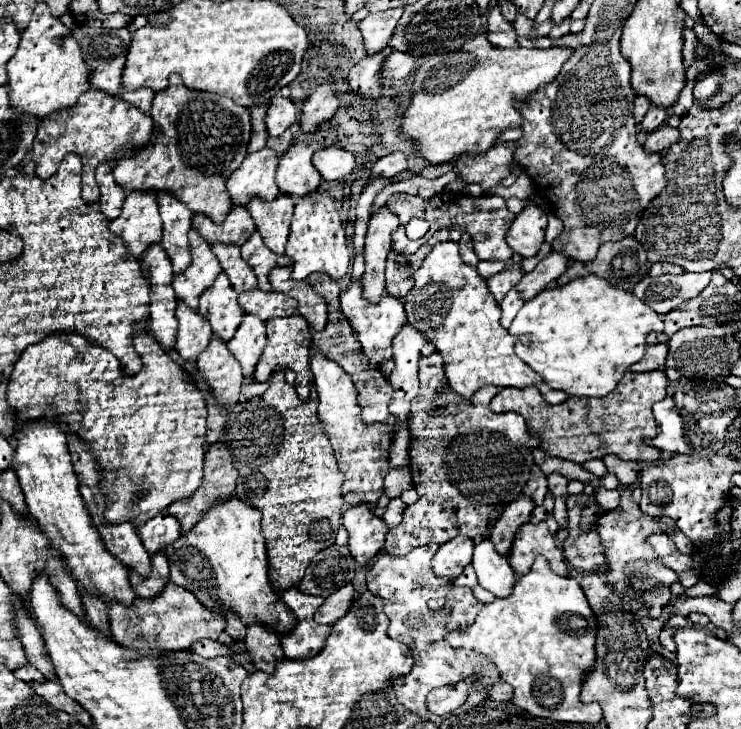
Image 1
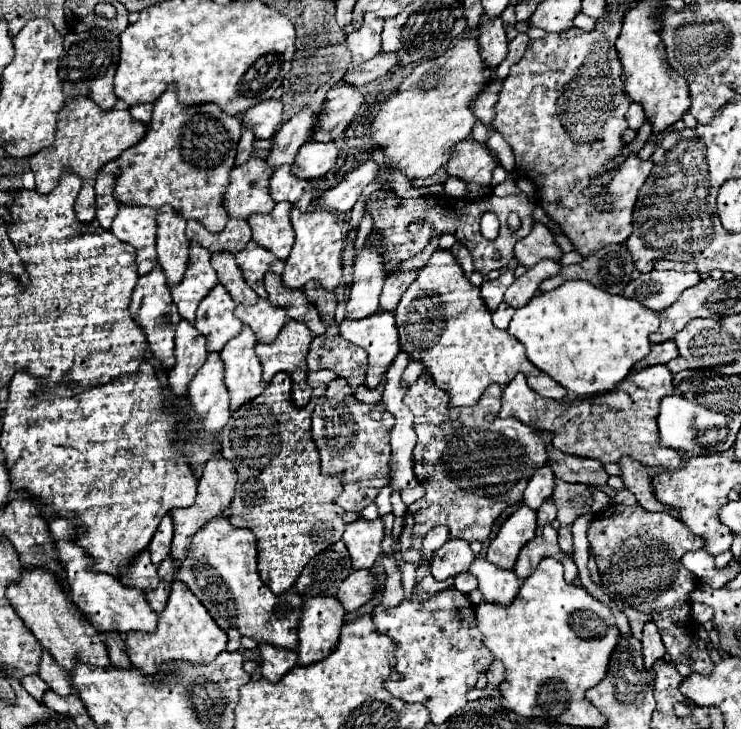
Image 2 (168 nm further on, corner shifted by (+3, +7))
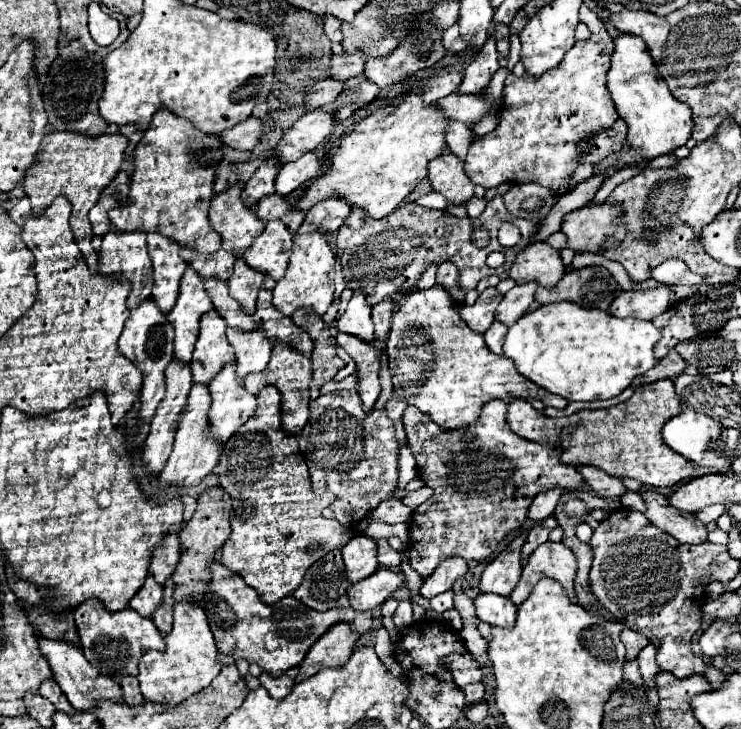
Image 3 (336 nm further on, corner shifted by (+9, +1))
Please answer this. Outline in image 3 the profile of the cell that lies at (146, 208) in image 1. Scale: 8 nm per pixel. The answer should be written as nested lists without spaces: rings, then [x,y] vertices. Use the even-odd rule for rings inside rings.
[[[109,231],[103,237],[103,245],[99,249],[99,273],[105,277],[115,277],[115,279],[131,283],[131,295],[127,299],[129,309],[135,309],[135,305],[139,305],[139,301],[145,301],[147,297],[151,297],[153,269],[151,269],[151,259],[147,253],[145,237],[147,235],[141,231],[135,231],[135,233]]]

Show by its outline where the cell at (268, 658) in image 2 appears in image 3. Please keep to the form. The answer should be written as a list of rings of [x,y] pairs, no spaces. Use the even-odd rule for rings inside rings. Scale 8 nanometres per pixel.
[[[293,667],[293,669],[287,669],[283,675],[279,677],[271,677],[267,673],[261,673],[259,681],[261,685],[267,689],[267,693],[273,697],[273,699],[283,699],[287,697],[287,693],[291,693],[291,687],[295,685],[295,677],[297,677],[299,669]]]

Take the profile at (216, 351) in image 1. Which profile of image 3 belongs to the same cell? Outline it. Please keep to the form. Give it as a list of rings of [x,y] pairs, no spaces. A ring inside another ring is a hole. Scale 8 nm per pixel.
[[[195,383],[191,387],[187,405],[183,409],[181,421],[179,421],[177,431],[175,431],[173,453],[171,453],[165,469],[159,475],[159,487],[167,487],[167,485],[193,487],[193,485],[199,485],[217,465],[221,451],[219,451],[219,445],[215,443],[215,439],[211,437],[211,427],[209,427],[209,421],[207,421],[209,407],[211,407],[211,395],[209,395],[207,385]]]

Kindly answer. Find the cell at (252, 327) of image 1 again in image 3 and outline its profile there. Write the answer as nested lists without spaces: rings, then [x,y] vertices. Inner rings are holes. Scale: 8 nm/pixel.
[[[235,363],[223,367],[221,373],[209,383],[211,409],[209,425],[213,437],[223,447],[231,435],[255,413],[255,395],[247,393],[235,379]]]

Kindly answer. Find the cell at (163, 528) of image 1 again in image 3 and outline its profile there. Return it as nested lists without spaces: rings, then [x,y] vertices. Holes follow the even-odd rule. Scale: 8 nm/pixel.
[[[175,533],[167,535],[163,545],[159,549],[155,549],[149,571],[159,585],[163,585],[171,577],[171,573],[175,573],[175,565],[179,563],[179,553],[181,553],[181,545],[179,545],[179,537]]]

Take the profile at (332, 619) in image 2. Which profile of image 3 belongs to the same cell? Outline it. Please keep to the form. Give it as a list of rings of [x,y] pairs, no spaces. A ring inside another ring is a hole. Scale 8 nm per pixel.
[[[333,625],[307,653],[299,665],[297,681],[305,681],[323,667],[343,667],[349,661],[349,655],[357,647],[359,633],[351,631],[349,625]]]

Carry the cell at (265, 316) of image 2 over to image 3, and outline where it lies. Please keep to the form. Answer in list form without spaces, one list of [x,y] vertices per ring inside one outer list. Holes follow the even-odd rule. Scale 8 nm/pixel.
[[[227,329],[227,341],[235,347],[237,355],[237,381],[243,381],[249,373],[259,373],[267,367],[271,355],[271,341],[261,329],[243,333],[239,329]]]

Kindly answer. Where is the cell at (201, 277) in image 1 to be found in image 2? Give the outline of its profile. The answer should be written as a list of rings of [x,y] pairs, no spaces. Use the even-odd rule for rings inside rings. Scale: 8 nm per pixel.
[[[191,243],[189,265],[181,283],[171,287],[173,303],[187,321],[195,321],[195,309],[199,301],[217,285],[217,273],[211,267],[211,255],[199,243]]]

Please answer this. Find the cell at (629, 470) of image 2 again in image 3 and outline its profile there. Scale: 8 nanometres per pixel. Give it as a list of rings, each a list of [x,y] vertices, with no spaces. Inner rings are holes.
[[[649,489],[649,491],[641,491],[641,497],[647,503],[645,517],[661,531],[689,545],[699,545],[707,541],[707,527],[701,521],[697,521],[691,513],[683,513],[671,507],[663,493]]]

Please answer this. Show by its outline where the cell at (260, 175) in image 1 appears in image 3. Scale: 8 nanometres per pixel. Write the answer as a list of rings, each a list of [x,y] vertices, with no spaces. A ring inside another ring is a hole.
[[[233,185],[229,191],[211,199],[209,225],[223,237],[223,249],[235,257],[253,245],[253,239],[263,233],[265,223],[255,217],[255,209],[247,209],[241,201],[241,185]]]

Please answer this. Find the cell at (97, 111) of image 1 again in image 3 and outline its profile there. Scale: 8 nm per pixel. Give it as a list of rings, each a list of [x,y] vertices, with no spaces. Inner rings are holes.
[[[47,133],[43,137],[43,145],[39,147],[37,159],[27,169],[23,189],[25,195],[31,201],[33,215],[43,213],[55,197],[63,195],[71,201],[71,231],[75,235],[75,241],[87,261],[87,267],[91,273],[99,273],[99,259],[91,245],[91,225],[87,219],[87,213],[97,203],[101,191],[111,183],[111,179],[119,173],[119,167],[123,163],[123,153],[127,147],[127,137],[123,135],[99,135],[99,137],[87,137],[81,133]],[[89,237],[89,239],[85,239]],[[83,239],[83,241],[79,241]]]

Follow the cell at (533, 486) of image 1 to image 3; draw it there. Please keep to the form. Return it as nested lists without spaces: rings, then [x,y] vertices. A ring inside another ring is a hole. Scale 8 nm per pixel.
[[[559,487],[539,493],[539,495],[533,499],[531,507],[529,507],[529,519],[533,519],[533,521],[543,521],[543,519],[551,517],[553,511],[555,511],[555,505],[559,503],[559,497],[561,497],[561,489],[559,489]]]

